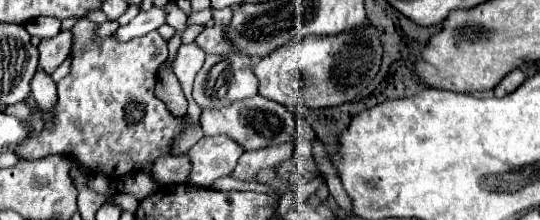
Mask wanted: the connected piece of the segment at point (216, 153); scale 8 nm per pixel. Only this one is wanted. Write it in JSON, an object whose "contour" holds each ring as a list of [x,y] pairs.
{"contour":[[[224,135],[202,137],[188,151],[188,159],[192,163],[188,181],[196,183],[198,187],[210,187],[214,179],[230,175],[234,171],[242,151],[244,149],[236,141]]]}

